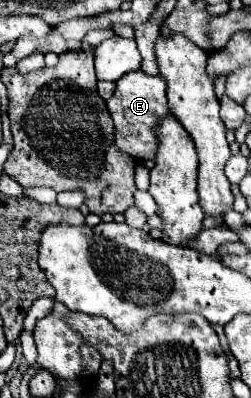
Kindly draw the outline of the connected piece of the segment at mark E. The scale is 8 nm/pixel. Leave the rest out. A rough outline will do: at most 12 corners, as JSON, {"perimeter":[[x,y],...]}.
{"perimeter":[[124,74],[106,100],[116,146],[156,156],[154,126],[170,114],[166,82]]}

